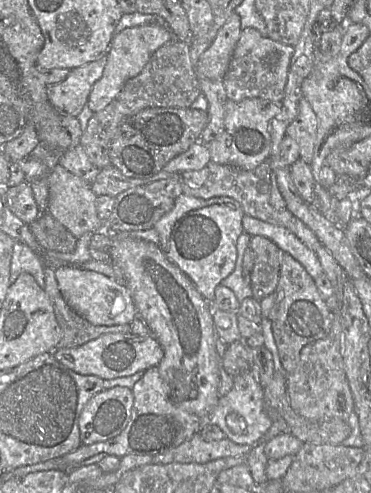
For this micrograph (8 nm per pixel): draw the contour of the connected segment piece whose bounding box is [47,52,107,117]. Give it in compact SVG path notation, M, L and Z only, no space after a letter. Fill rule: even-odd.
M107 52L98 60L70 70L60 83L47 87L52 106L62 114L77 117L87 104L93 84L98 81L107 62Z

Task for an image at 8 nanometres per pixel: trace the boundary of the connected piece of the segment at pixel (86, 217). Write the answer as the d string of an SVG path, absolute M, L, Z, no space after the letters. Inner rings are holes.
M57 164L48 175L48 209L47 212L60 222L76 239L83 234L97 233L103 221L98 218L96 211L96 195L91 187L80 177L72 174L63 166Z

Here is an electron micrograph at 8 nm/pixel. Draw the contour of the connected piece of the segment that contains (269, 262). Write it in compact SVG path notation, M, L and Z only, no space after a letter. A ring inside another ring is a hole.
M252 236L249 248L254 254L250 282L252 298L261 301L276 290L284 252L275 243L262 236Z

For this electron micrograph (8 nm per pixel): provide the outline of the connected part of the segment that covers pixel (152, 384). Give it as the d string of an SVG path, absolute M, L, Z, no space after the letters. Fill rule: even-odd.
M158 367L145 370L144 375L133 386L134 403L131 417L120 434L107 441L91 445L82 444L78 449L65 454L62 459L70 469L98 453L122 458L129 454L159 455L164 454L183 442L191 439L195 434L200 434L207 424L207 417L200 417L176 407L167 396L167 385L163 381Z

